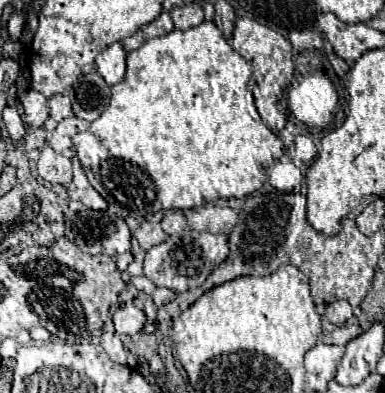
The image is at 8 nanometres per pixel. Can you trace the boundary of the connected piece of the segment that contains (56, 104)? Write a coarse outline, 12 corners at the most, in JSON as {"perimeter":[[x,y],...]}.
{"perimeter":[[67,95],[49,99],[51,117],[63,121],[71,117],[71,101]]}

